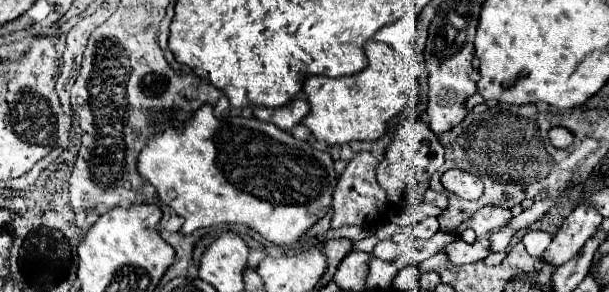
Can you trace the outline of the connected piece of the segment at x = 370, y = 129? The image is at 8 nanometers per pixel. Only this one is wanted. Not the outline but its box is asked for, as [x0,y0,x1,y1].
[303,41,421,147]

